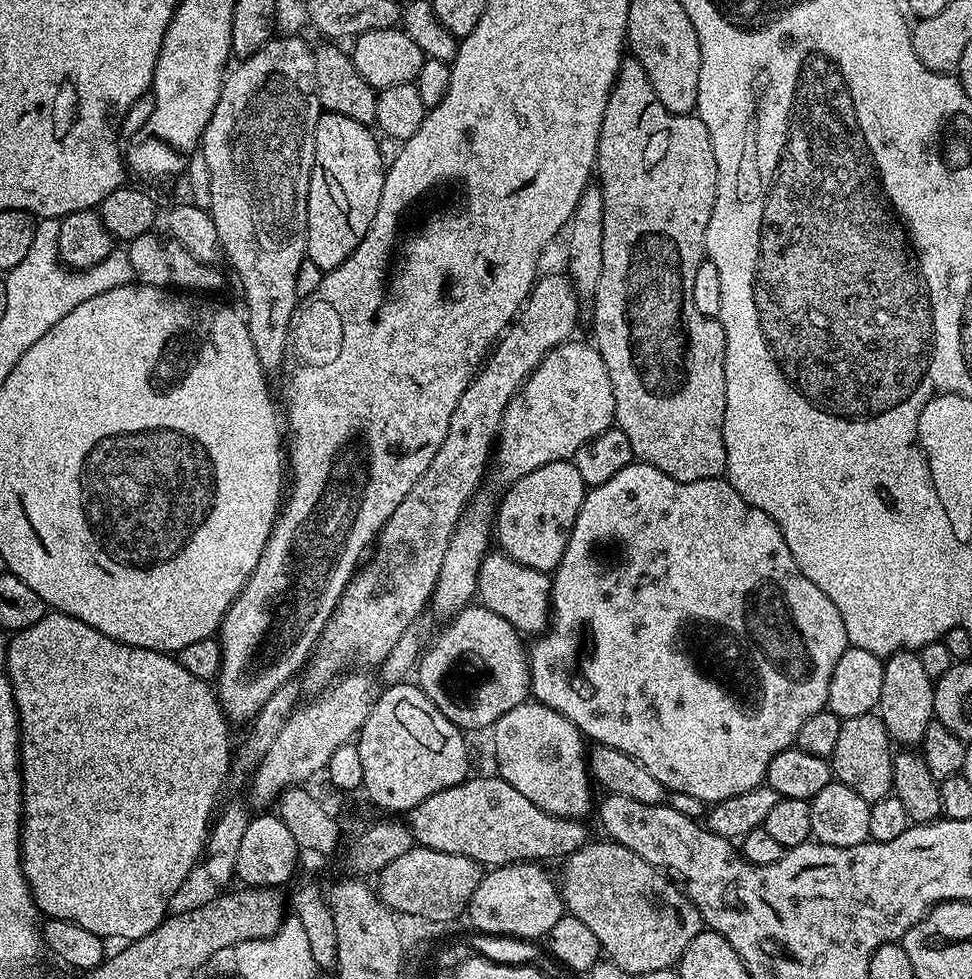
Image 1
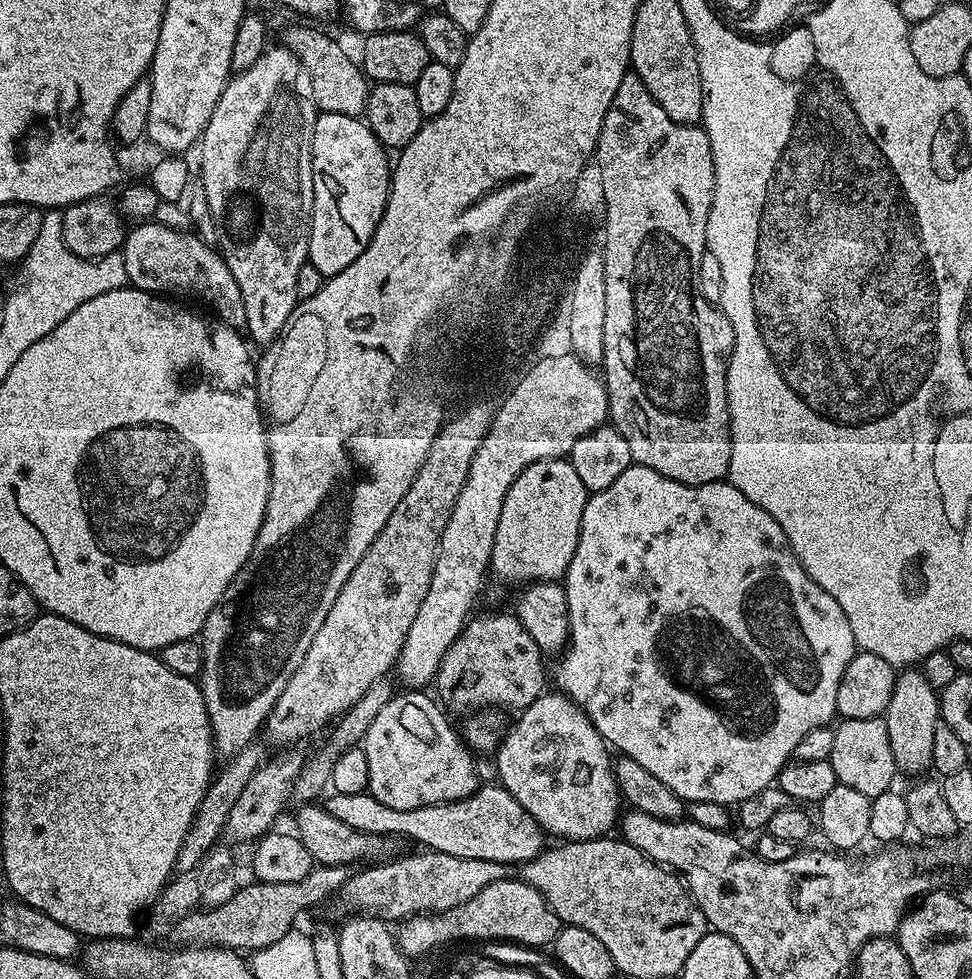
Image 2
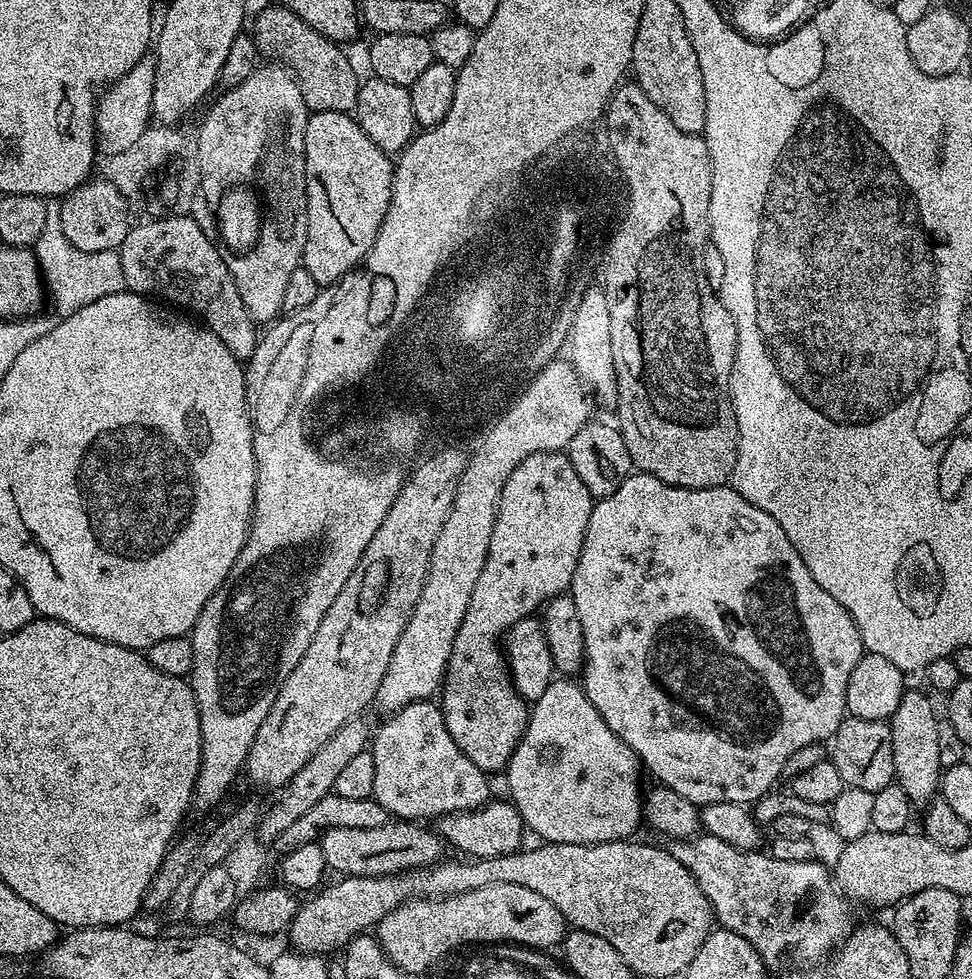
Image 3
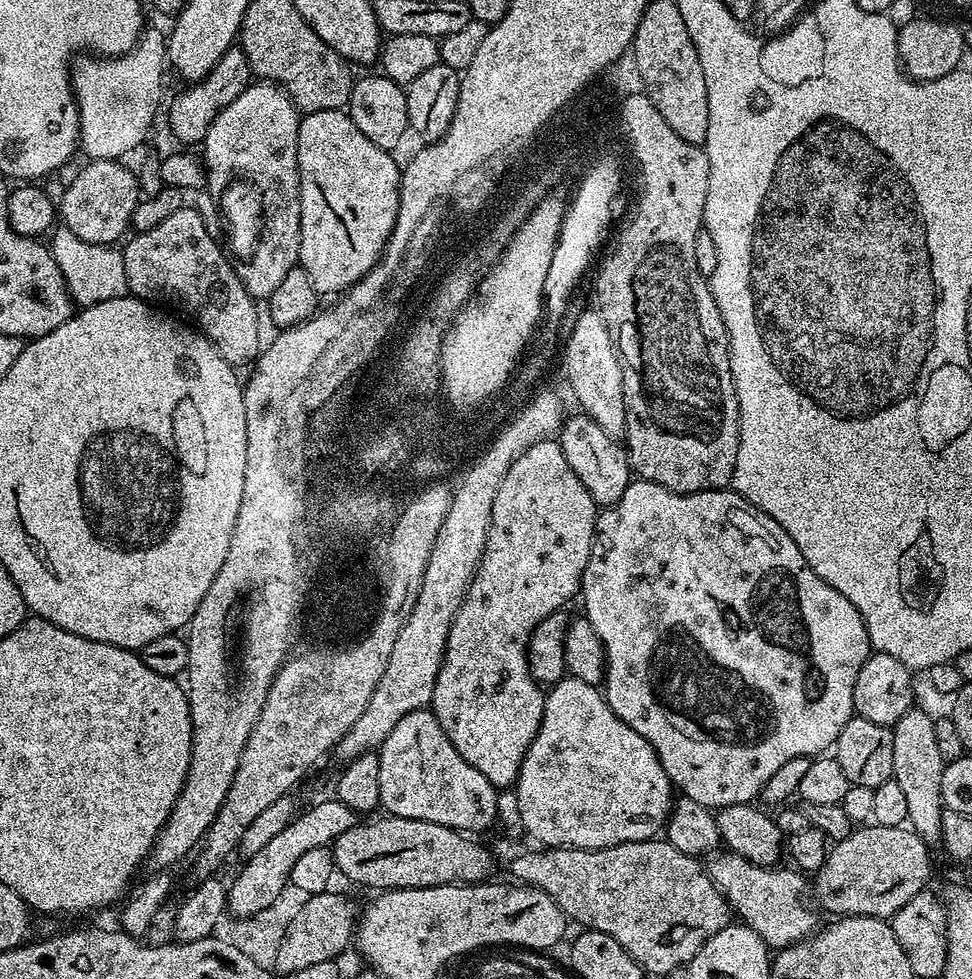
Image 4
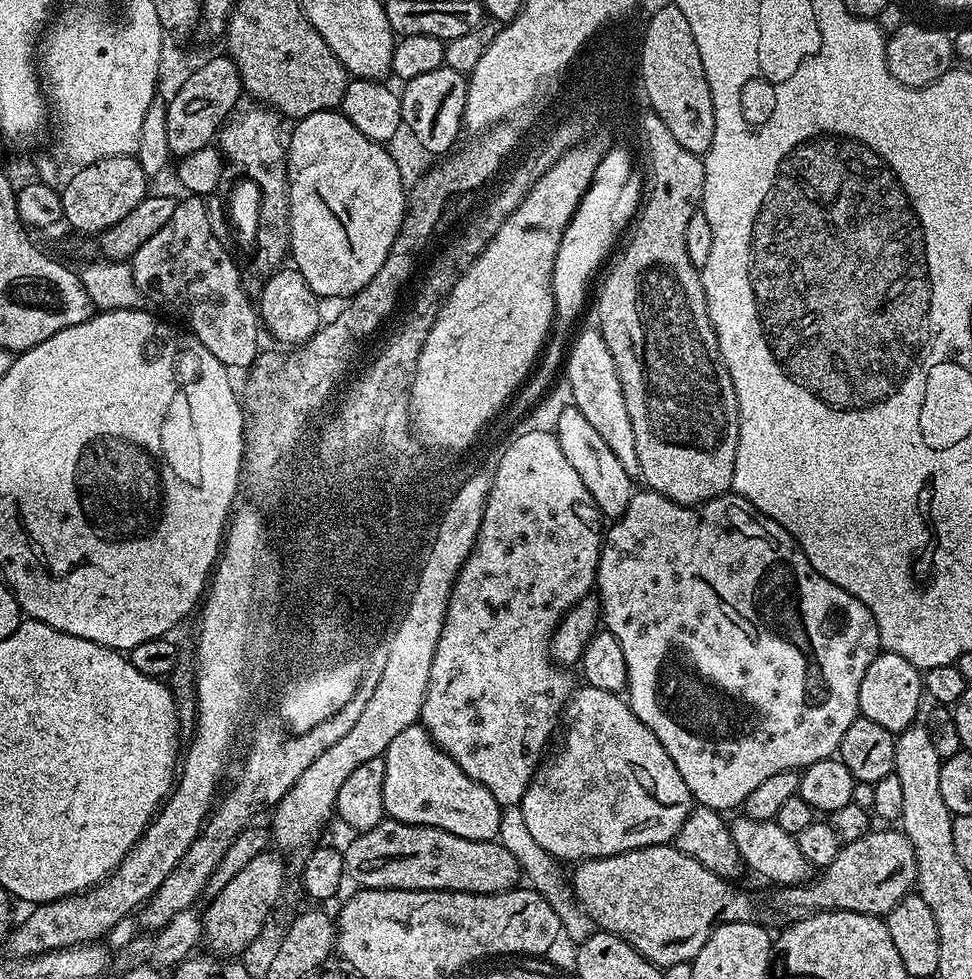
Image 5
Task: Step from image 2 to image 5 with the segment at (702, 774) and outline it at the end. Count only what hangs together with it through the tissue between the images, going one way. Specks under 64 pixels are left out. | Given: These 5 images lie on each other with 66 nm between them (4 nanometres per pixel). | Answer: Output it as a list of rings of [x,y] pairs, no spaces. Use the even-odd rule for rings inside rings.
[[[651,490],[633,491],[630,506],[621,516],[615,517],[612,524],[607,525],[600,546],[600,561],[596,571],[595,591],[600,597],[602,624],[607,631],[618,638],[622,646],[622,658],[626,658],[626,699],[632,712],[651,730],[654,738],[662,742],[666,754],[674,758],[674,766],[678,766],[678,774],[682,774],[682,782],[690,790],[693,801],[702,808],[715,808],[717,812],[727,813],[727,808],[739,809],[746,798],[759,784],[766,782],[773,774],[782,770],[803,770],[814,762],[835,757],[840,751],[842,734],[850,730],[850,722],[860,715],[858,706],[858,686],[862,686],[862,678],[866,670],[870,670],[870,662],[879,656],[882,649],[878,626],[870,614],[870,610],[854,594],[846,594],[842,586],[822,578],[814,566],[806,558],[806,554],[794,542],[794,538],[774,518],[762,514],[749,500],[735,494],[716,496],[704,504],[689,506],[676,504],[662,494]],[[667,660],[677,660],[694,679],[704,679],[713,684],[720,692],[725,692],[732,700],[675,700],[672,696],[664,696],[664,684],[660,675],[664,672]]]

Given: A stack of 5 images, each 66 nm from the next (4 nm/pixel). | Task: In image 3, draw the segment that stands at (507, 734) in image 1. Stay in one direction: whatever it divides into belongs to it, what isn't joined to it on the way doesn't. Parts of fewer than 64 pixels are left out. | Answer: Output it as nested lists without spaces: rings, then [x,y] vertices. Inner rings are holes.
[[[572,678],[553,679],[552,684],[546,686],[546,694],[542,694],[542,698],[538,698],[531,705],[528,725],[506,769],[509,780],[509,797],[524,820],[525,829],[529,833],[537,832],[540,835],[539,839],[549,844],[601,844],[635,837],[637,835],[636,827],[642,824],[644,815],[640,772],[642,773],[642,765],[634,754],[634,750],[630,750],[630,746],[626,746],[626,742],[622,742],[622,738],[618,738],[618,734],[614,734],[614,730],[610,730],[610,726],[606,726],[602,714],[598,714],[598,710],[594,710],[594,702],[590,702],[590,698],[586,698],[583,687]]]

